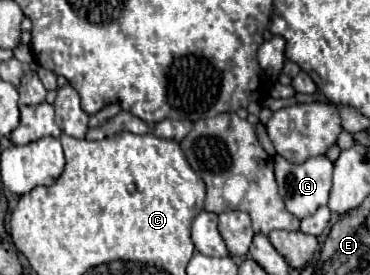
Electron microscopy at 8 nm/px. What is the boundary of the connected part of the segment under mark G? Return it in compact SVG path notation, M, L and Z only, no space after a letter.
M275 156L275 180L279 186L279 194L285 200L287 210L297 218L305 218L309 214L313 214L319 206L327 204L329 188L331 188L331 172L333 172L333 164L327 156L309 158L301 164L295 164L281 156Z

